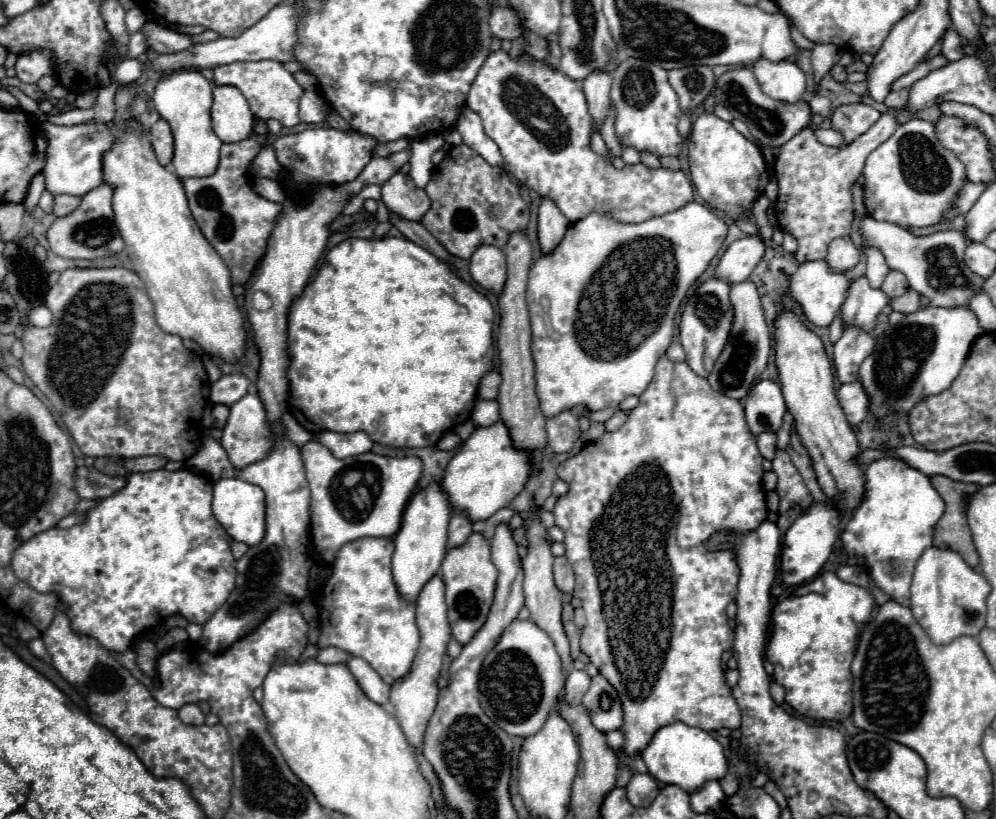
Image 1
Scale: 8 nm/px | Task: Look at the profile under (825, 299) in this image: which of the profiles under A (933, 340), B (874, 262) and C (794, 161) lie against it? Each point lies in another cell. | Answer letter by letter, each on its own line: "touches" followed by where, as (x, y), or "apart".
A: apart
B: apart
C: touches (811, 260)

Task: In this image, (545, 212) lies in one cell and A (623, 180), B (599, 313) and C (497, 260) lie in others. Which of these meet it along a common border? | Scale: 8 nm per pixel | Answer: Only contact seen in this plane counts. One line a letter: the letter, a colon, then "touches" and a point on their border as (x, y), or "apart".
A: touches (557, 207)
B: touches (558, 243)
C: apart

